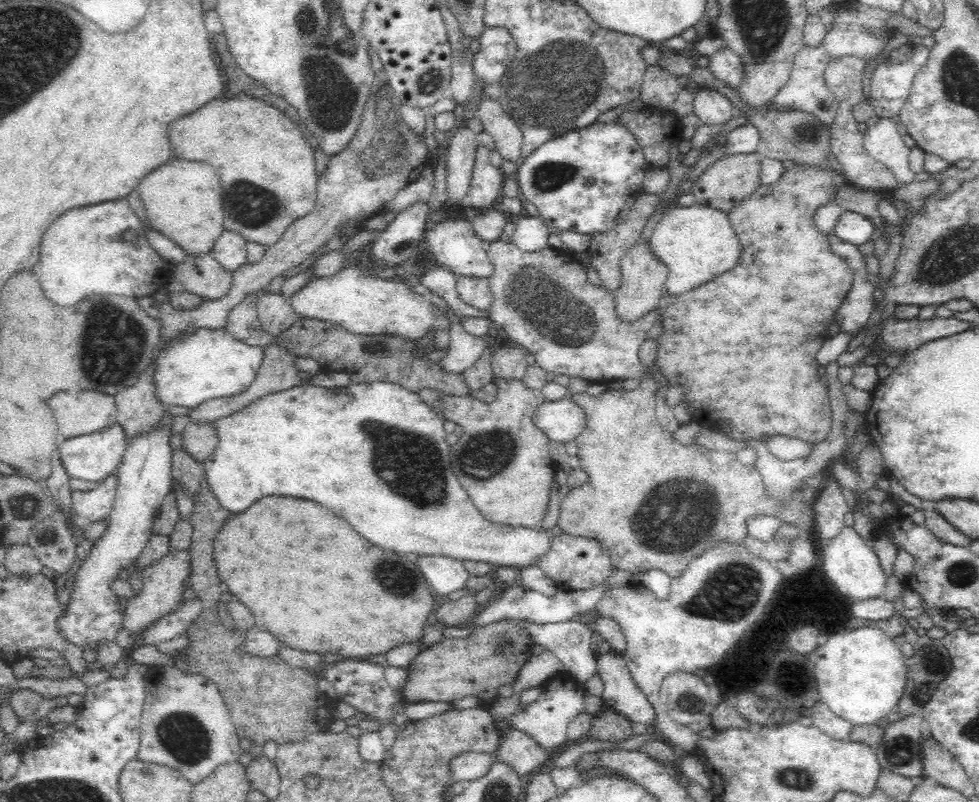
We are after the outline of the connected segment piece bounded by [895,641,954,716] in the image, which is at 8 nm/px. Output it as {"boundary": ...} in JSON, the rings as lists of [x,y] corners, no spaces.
{"boundary":[[[930,641],[927,645],[915,650],[910,658],[904,658],[907,668],[907,680],[904,686],[903,696],[897,705],[897,711],[904,715],[923,714],[923,707],[930,701],[938,683],[954,668],[952,668],[952,659],[943,645],[942,641]]]}

